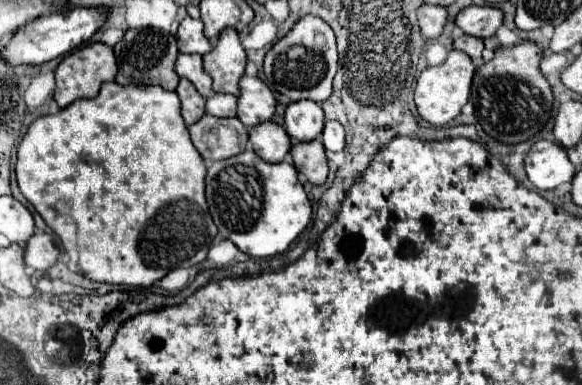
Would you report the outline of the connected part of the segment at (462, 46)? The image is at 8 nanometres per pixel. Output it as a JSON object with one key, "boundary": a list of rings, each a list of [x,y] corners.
{"boundary":[[[462,34],[462,36],[458,36],[458,38],[454,40],[454,48],[466,52],[470,58],[480,58],[480,56],[482,56],[482,50],[484,50],[484,44],[482,44],[482,40],[476,38],[476,36],[466,36],[466,34]]]}

